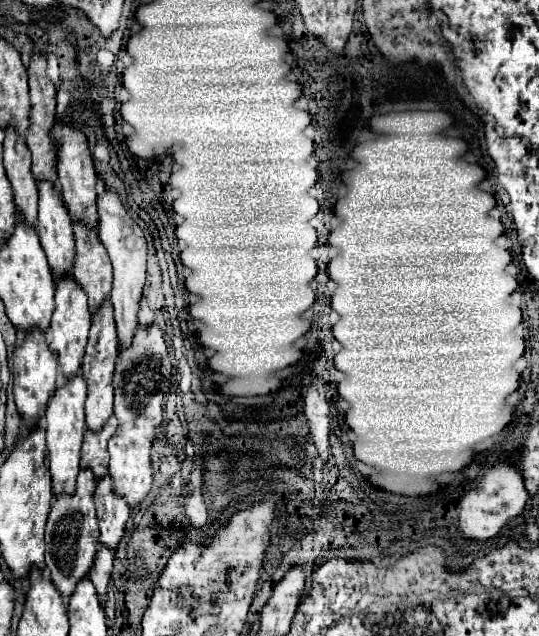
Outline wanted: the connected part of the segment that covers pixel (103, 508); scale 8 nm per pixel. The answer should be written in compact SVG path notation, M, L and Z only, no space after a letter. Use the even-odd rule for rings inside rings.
M105 475L99 481L93 499L95 499L95 509L97 509L99 533L101 533L99 541L101 541L101 545L115 551L119 547L125 531L127 531L129 507L121 497L117 497L113 493L109 475Z

